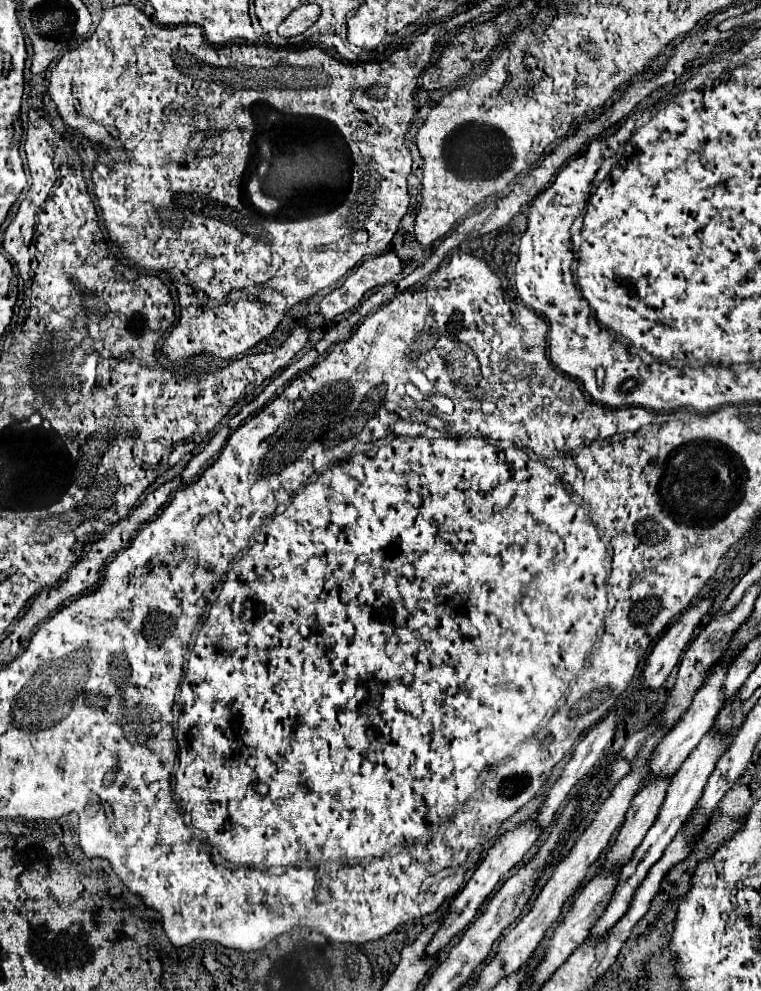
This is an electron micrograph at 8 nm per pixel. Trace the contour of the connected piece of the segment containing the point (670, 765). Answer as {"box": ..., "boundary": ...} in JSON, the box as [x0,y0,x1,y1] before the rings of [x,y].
{"box":[652,662,728,776],"boundary":[[[724,662],[724,666],[720,666],[720,670],[712,670],[712,678],[708,678],[708,682],[694,696],[692,706],[688,708],[688,712],[682,714],[680,722],[660,742],[660,746],[656,750],[656,758],[652,760],[652,776],[674,774],[682,766],[682,762],[688,758],[688,754],[698,746],[698,742],[702,740],[702,736],[706,732],[710,732],[712,718],[716,718],[716,710],[720,710],[720,706],[724,706],[724,702],[726,702],[726,698],[720,698],[720,690],[724,686],[724,674],[726,674],[726,670],[728,670],[728,662]]]}

